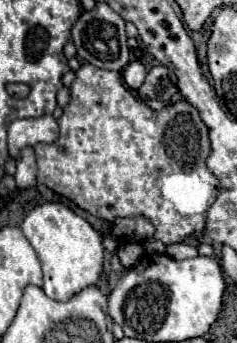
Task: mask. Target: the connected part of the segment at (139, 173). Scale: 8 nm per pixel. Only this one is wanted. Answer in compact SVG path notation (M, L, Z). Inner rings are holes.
M83 64L75 72L69 90L71 100L63 108L63 116L57 120L59 138L51 144L35 146L37 180L103 220L119 216L147 216L157 228L155 238L165 244L175 244L189 234L201 232L205 228L207 210L217 198L219 180L205 164L211 146L199 112L185 100L173 104L173 114L169 106L155 112L143 100L135 100L135 96L129 94L119 72L101 70L91 64Z

